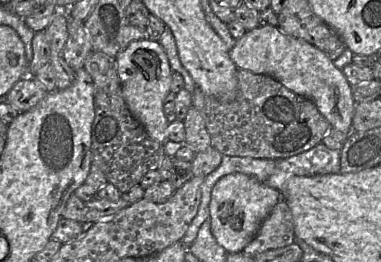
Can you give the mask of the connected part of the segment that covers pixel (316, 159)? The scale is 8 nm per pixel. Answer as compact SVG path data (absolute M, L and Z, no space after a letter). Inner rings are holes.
M321 142L308 151L275 160L275 167L266 185L285 195L287 182L293 176L315 176L340 172L340 150L328 148Z

